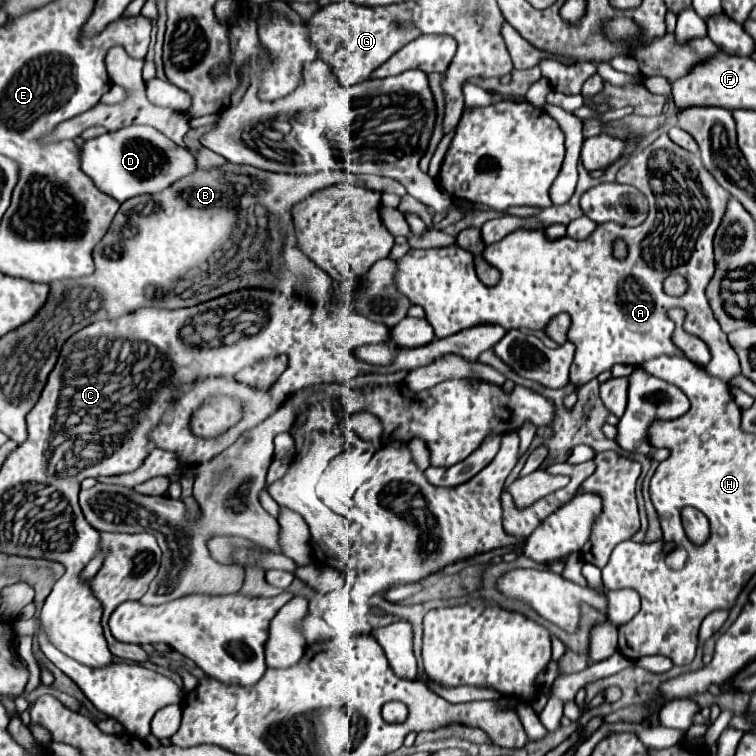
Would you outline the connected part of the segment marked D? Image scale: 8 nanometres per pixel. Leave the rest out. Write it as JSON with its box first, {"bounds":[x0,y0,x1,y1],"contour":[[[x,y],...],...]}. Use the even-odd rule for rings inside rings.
{"bounds":[80,125,196,203],"contour":[[[132,125],[84,141],[80,147],[80,169],[100,191],[114,197],[118,203],[124,203],[136,195],[158,193],[180,177],[190,175],[196,169],[196,157],[192,151],[184,151],[174,145],[154,127]]]}

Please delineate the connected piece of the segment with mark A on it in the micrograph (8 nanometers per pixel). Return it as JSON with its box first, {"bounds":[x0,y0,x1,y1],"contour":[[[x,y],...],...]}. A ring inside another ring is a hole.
{"bounds":[398,135,740,385],"contour":[[[660,135],[650,147],[630,155],[618,171],[616,183],[632,185],[646,195],[650,213],[642,225],[620,227],[612,221],[600,223],[594,235],[584,241],[570,237],[550,241],[543,229],[510,233],[484,249],[486,261],[502,273],[500,283],[494,287],[480,283],[472,253],[458,249],[458,245],[426,251],[412,249],[398,261],[398,289],[426,311],[426,319],[438,339],[478,325],[544,331],[552,317],[568,313],[572,321],[568,341],[576,345],[570,381],[576,385],[598,377],[602,371],[610,371],[616,363],[636,367],[658,355],[682,355],[672,343],[674,323],[666,315],[668,309],[682,307],[686,311],[684,331],[700,337],[712,353],[706,371],[730,383],[740,373],[738,355],[714,319],[704,295],[714,275],[714,231],[720,225],[730,193],[706,171],[700,155],[684,151],[666,135]],[[614,239],[628,243],[630,251],[624,261],[612,257]],[[670,273],[686,277],[686,295],[668,297],[662,291],[664,277]]]}

